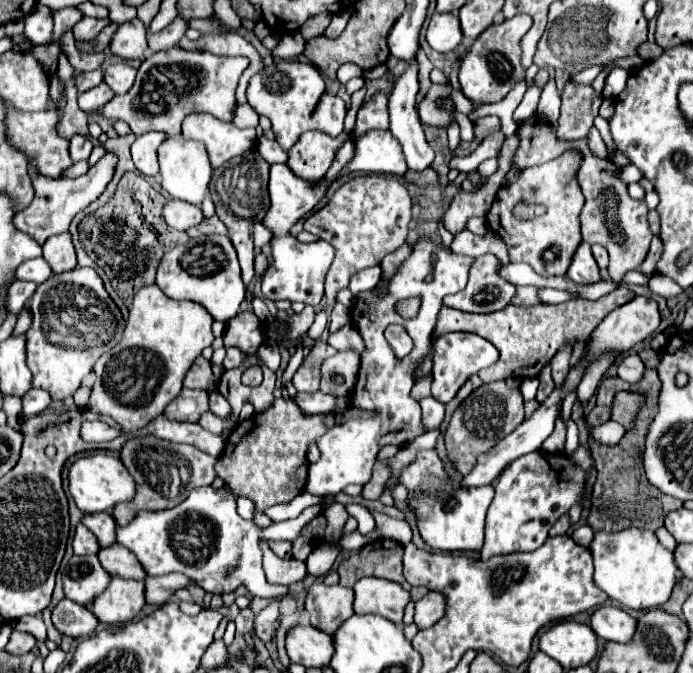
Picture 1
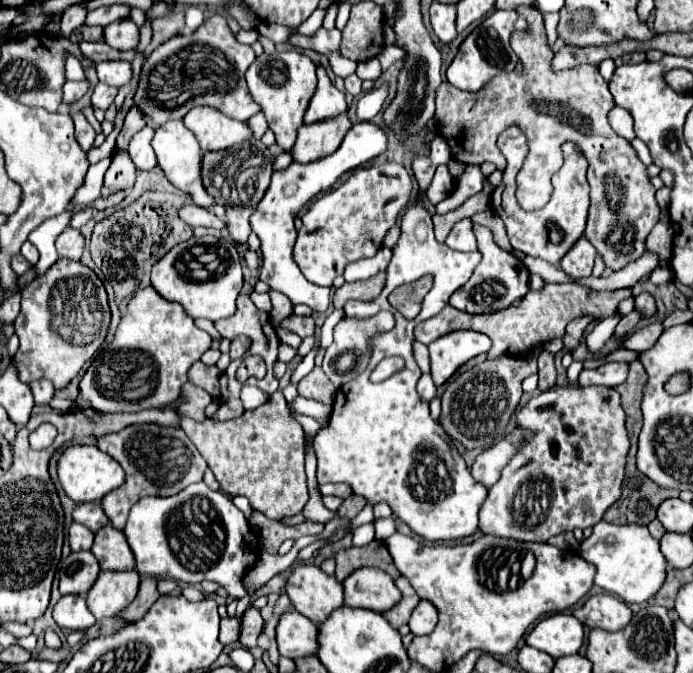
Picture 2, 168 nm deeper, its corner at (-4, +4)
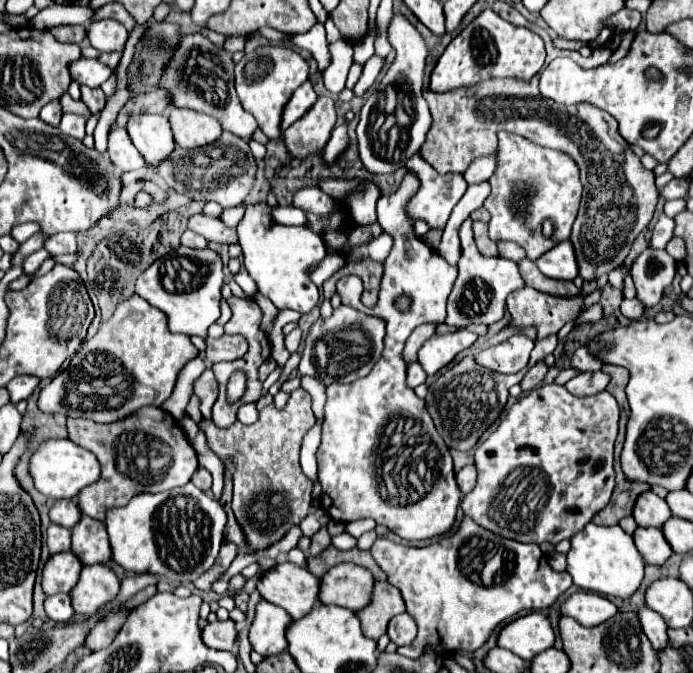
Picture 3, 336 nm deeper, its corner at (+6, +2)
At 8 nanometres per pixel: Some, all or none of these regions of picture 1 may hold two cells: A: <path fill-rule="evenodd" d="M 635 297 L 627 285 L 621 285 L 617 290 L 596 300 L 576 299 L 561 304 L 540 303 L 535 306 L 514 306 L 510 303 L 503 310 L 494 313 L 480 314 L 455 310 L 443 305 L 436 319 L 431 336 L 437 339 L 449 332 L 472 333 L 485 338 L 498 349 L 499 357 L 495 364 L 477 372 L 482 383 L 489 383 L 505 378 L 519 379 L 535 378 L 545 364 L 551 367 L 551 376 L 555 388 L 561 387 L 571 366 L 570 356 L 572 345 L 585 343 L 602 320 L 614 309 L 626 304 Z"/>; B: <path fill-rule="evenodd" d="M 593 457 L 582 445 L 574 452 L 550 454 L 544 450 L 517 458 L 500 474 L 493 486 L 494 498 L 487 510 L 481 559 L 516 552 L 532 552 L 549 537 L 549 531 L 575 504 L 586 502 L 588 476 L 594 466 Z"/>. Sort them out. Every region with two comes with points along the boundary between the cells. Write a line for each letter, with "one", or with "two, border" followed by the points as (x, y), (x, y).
A: two, border (571, 345), (568, 342), (564, 343), (551, 357), (549, 363)
B: one

